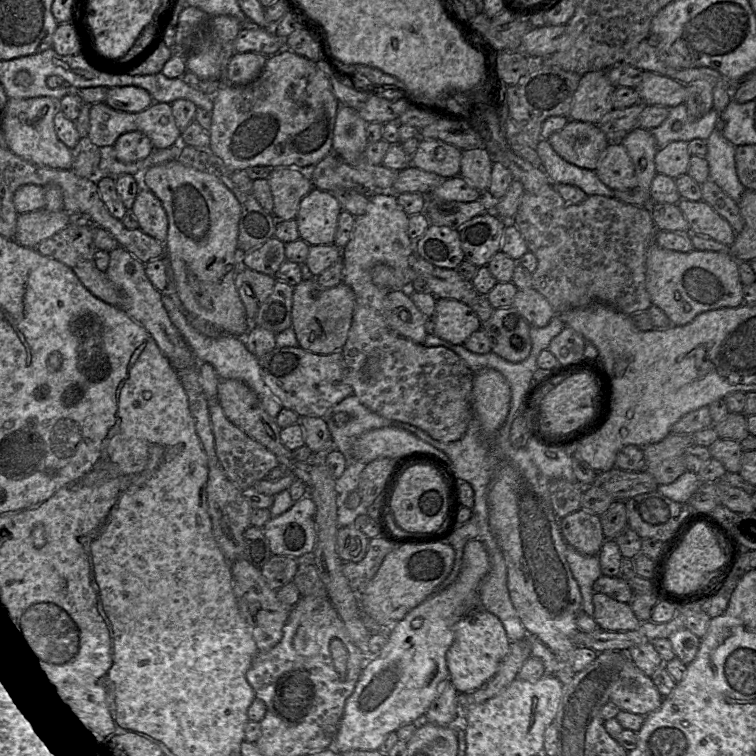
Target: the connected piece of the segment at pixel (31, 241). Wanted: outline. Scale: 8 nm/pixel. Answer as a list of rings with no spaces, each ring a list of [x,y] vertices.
[[[44,208],[19,214],[14,240],[22,246],[35,248],[64,229],[69,224],[70,214],[66,210],[51,212]]]

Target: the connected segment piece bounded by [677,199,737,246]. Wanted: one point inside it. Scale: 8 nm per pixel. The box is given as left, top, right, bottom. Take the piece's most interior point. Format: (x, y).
(703, 220)

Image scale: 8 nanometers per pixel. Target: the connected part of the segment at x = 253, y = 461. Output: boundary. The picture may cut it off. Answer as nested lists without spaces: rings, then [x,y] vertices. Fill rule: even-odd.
[[[218,400],[210,402],[210,419],[216,455],[221,467],[228,479],[241,491],[251,488],[256,482],[265,479],[267,474],[275,467],[281,467],[271,451],[249,437],[226,417]]]

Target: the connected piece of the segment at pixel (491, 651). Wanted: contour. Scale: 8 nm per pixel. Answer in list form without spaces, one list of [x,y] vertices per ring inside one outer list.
[[[483,608],[462,618],[454,628],[454,640],[446,653],[449,680],[459,693],[473,692],[486,684],[498,671],[509,652],[509,640],[500,619]]]

